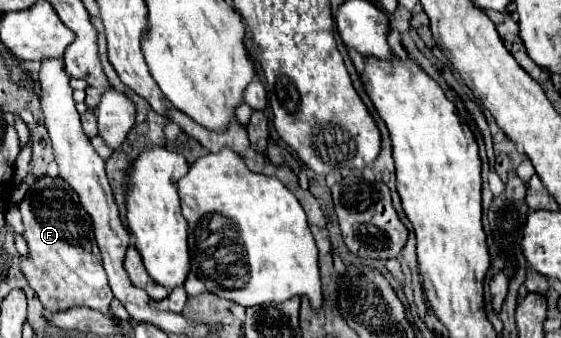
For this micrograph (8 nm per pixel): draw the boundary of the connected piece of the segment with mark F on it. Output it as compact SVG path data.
M45 176L25 194L19 208L25 224L23 236L31 250L29 258L21 258L21 270L29 286L37 292L43 308L53 314L75 306L87 306L111 314L109 302L113 300L113 292L107 284L91 218L87 218L87 212L79 206L75 190L59 176Z

